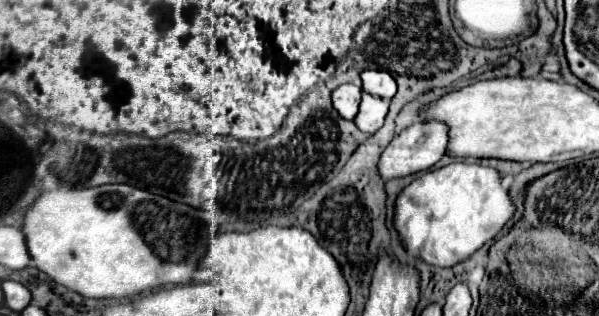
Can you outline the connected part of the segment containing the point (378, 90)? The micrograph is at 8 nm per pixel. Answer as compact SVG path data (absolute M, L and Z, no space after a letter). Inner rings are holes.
M364 70L362 72L362 88L380 98L394 98L396 80L384 70Z

